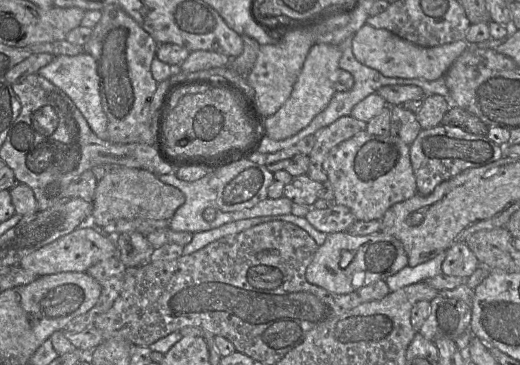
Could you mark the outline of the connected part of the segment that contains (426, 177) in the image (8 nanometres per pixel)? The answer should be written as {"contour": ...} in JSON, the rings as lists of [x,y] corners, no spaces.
{"contour":[[[439,124],[433,128],[421,129],[410,144],[410,160],[416,178],[417,191],[427,196],[442,182],[469,168],[480,167],[499,160],[501,146],[486,135],[476,135],[459,128]]]}

